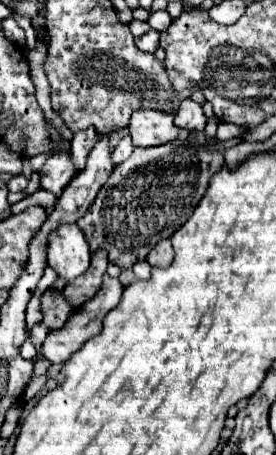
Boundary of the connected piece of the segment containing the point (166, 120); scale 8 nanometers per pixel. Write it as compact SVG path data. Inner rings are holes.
M141 109L133 113L129 123L129 135L135 147L155 147L169 141L189 139L189 131L177 129L173 117L155 109Z

